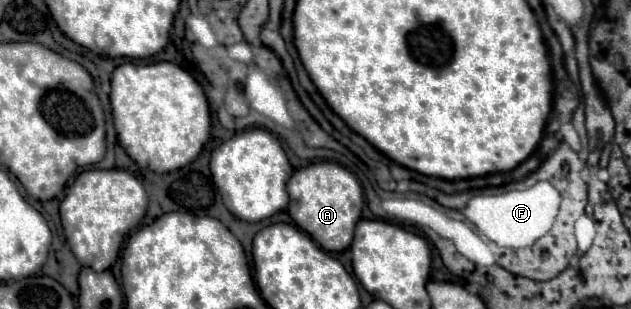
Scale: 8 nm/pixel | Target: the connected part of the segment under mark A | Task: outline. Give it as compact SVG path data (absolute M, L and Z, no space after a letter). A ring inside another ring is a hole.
M314 162L292 174L288 180L288 214L326 252L342 252L354 238L356 222L362 216L362 188L358 180L336 162Z

